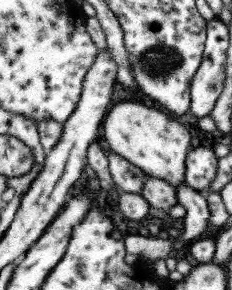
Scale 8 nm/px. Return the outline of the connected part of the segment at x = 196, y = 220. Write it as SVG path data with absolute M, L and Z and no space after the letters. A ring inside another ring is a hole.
M177 185L175 187L176 203L185 209L182 217L184 221L184 231L181 237L185 241L190 241L192 237L201 235L206 229L209 217L207 202L204 194L186 187L185 185Z

